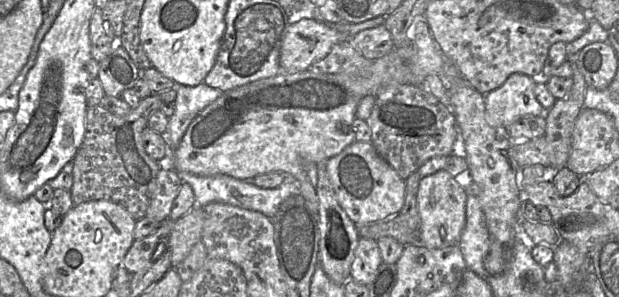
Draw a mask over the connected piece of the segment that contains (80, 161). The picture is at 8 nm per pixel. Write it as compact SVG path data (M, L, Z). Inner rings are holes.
M152 94L141 99L138 107L123 116L115 115L101 105L87 107L84 139L72 161L73 185L70 192L74 205L93 200L108 200L124 207L136 222L146 215L161 164L146 153L142 132L147 127L151 113L160 109L162 103L157 94Z

